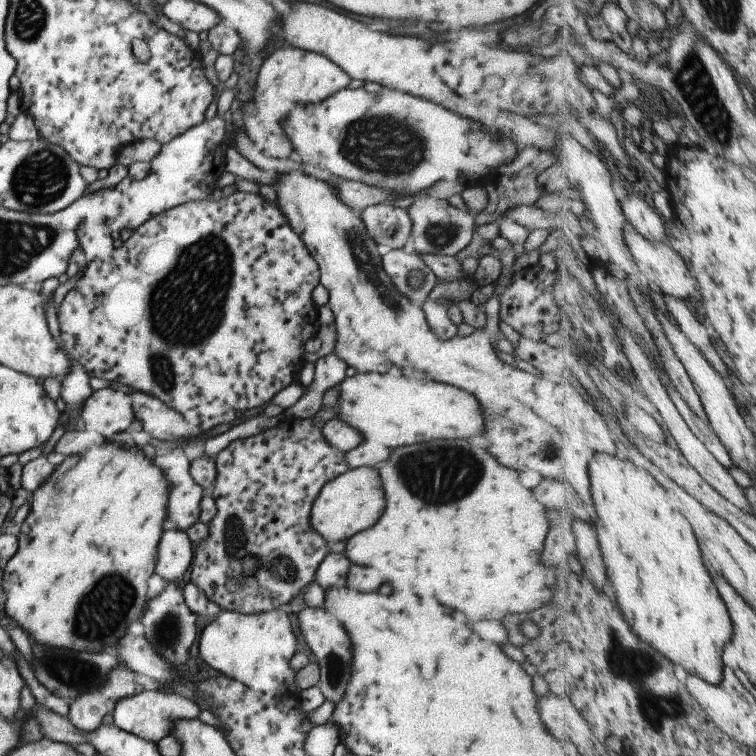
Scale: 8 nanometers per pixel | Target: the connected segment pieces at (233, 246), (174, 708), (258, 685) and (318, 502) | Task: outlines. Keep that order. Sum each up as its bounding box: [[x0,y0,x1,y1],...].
[[57,191,319,428],[113,690,200,742],[198,609,299,698],[310,467,384,542]]

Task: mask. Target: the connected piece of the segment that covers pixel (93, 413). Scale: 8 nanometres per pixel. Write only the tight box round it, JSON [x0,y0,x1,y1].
[81,388,134,434]

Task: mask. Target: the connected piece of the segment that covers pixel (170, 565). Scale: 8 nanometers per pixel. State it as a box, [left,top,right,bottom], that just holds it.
[155,528,193,582]

